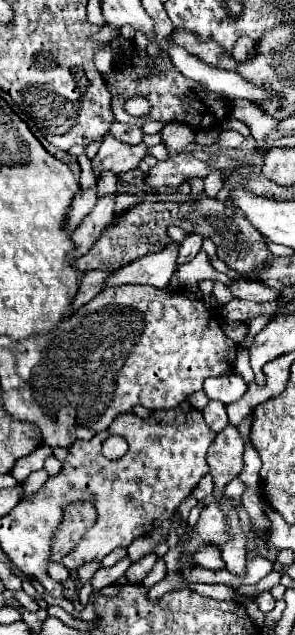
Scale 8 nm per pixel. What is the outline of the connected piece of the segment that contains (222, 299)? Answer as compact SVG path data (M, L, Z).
M215 281L215 289L213 289L213 297L215 297L215 301L217 301L219 305L225 305L225 303L233 301L233 293L231 293L231 289L229 289L227 285L223 285L221 281Z

